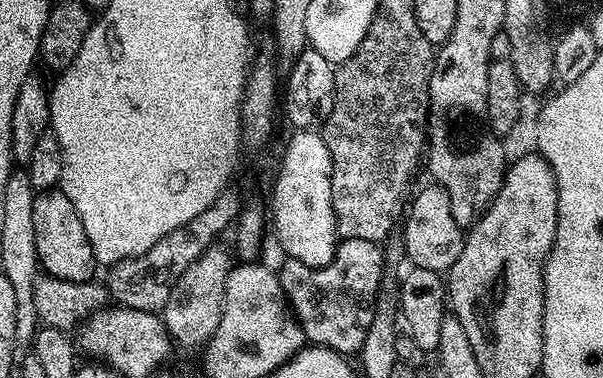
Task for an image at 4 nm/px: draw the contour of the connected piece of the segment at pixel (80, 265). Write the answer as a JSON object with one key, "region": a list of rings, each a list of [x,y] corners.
{"region":[[[59,187],[36,194],[34,243],[40,268],[47,276],[73,283],[91,281],[97,276],[95,273],[96,269],[98,270],[98,262],[90,247],[90,239],[86,239],[86,227],[82,227],[82,219],[78,219],[78,211],[74,211],[74,203],[70,203],[64,190]]]}

